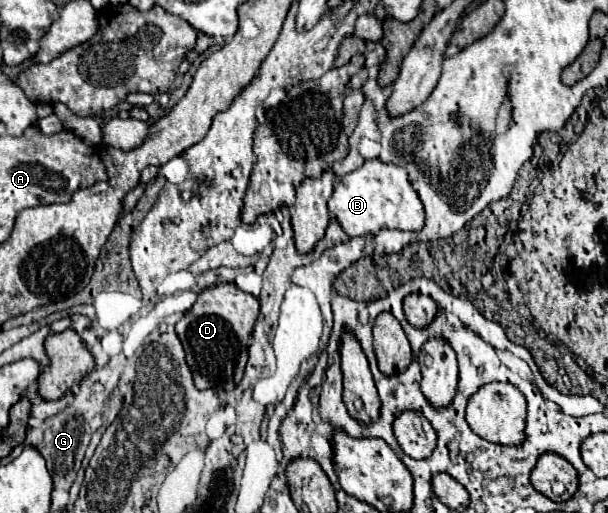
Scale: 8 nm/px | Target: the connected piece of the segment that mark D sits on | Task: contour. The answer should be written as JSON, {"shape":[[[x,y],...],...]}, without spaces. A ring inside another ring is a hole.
{"shape":[[[215,285],[199,293],[197,303],[183,315],[175,331],[183,343],[187,365],[197,389],[233,391],[243,379],[247,363],[247,341],[259,315],[259,301],[237,285]]]}

